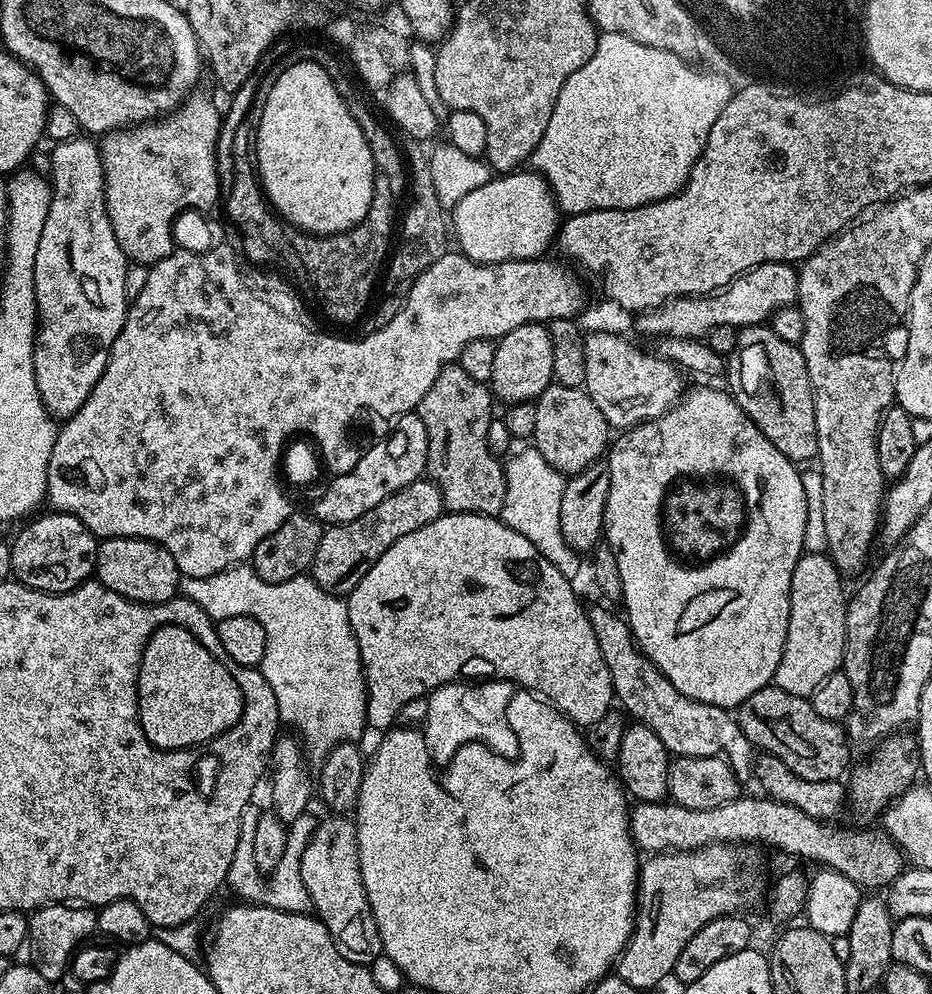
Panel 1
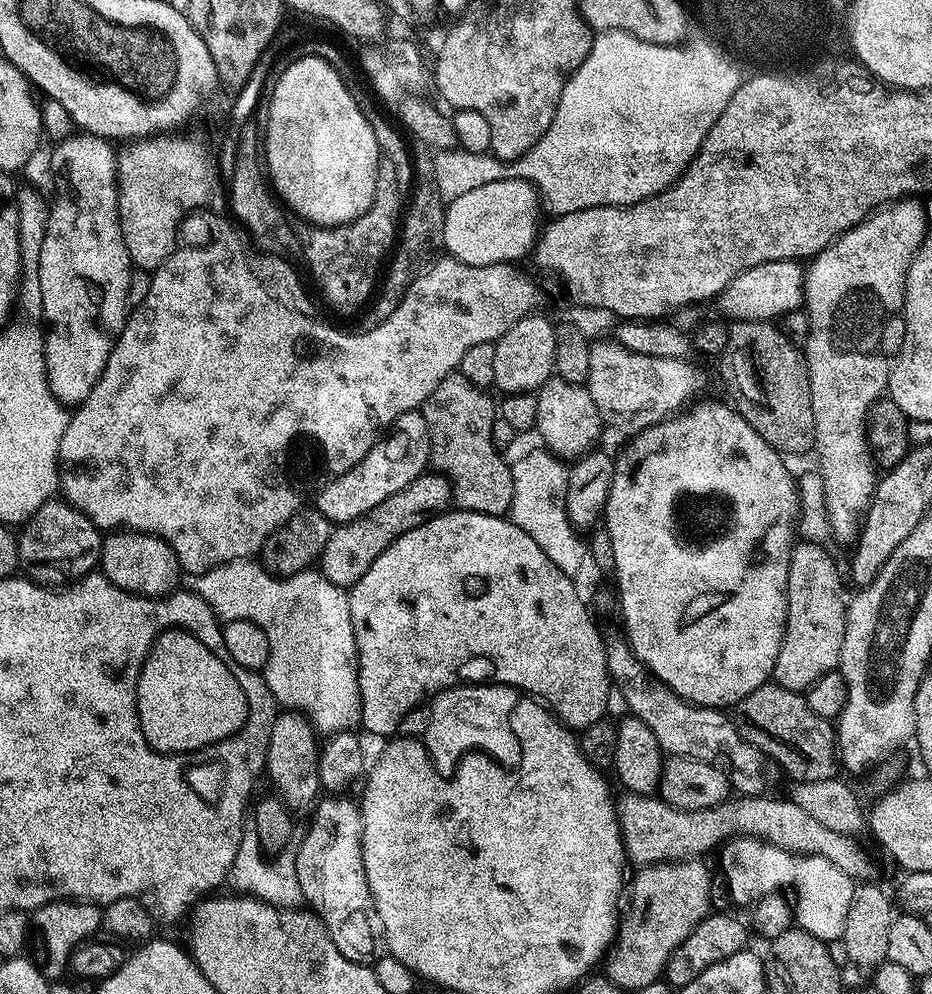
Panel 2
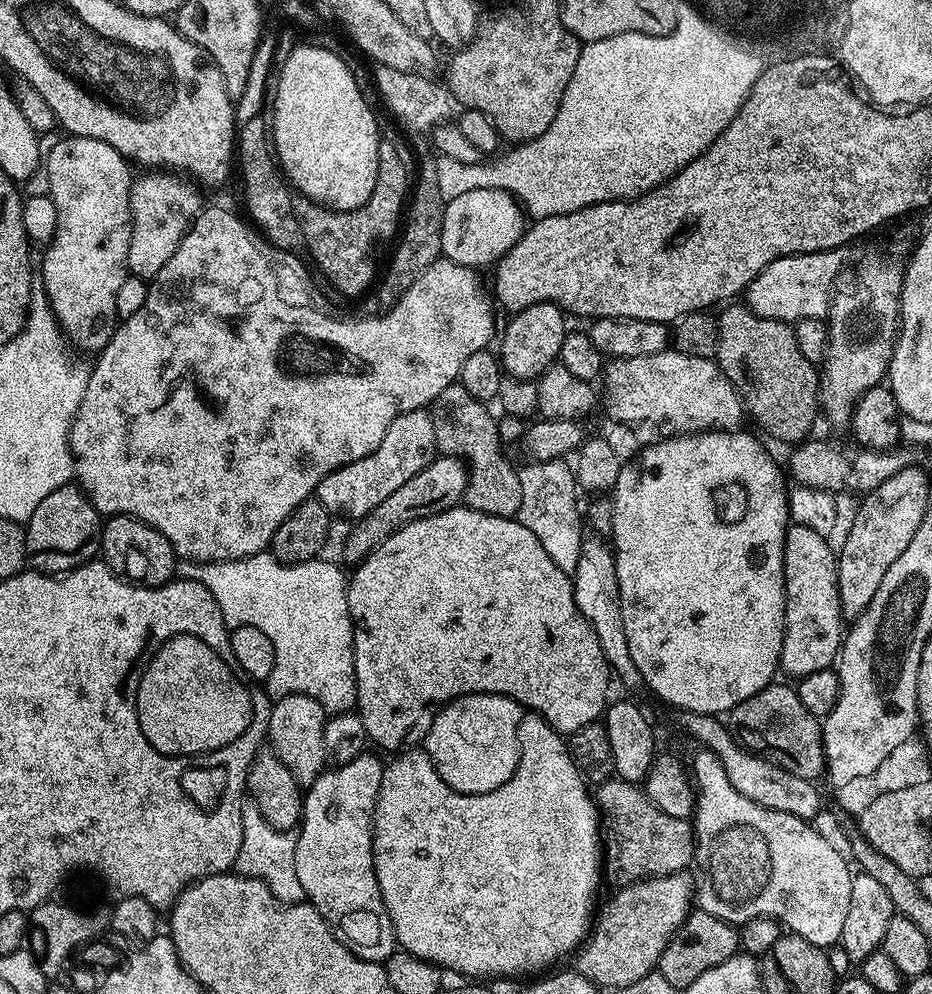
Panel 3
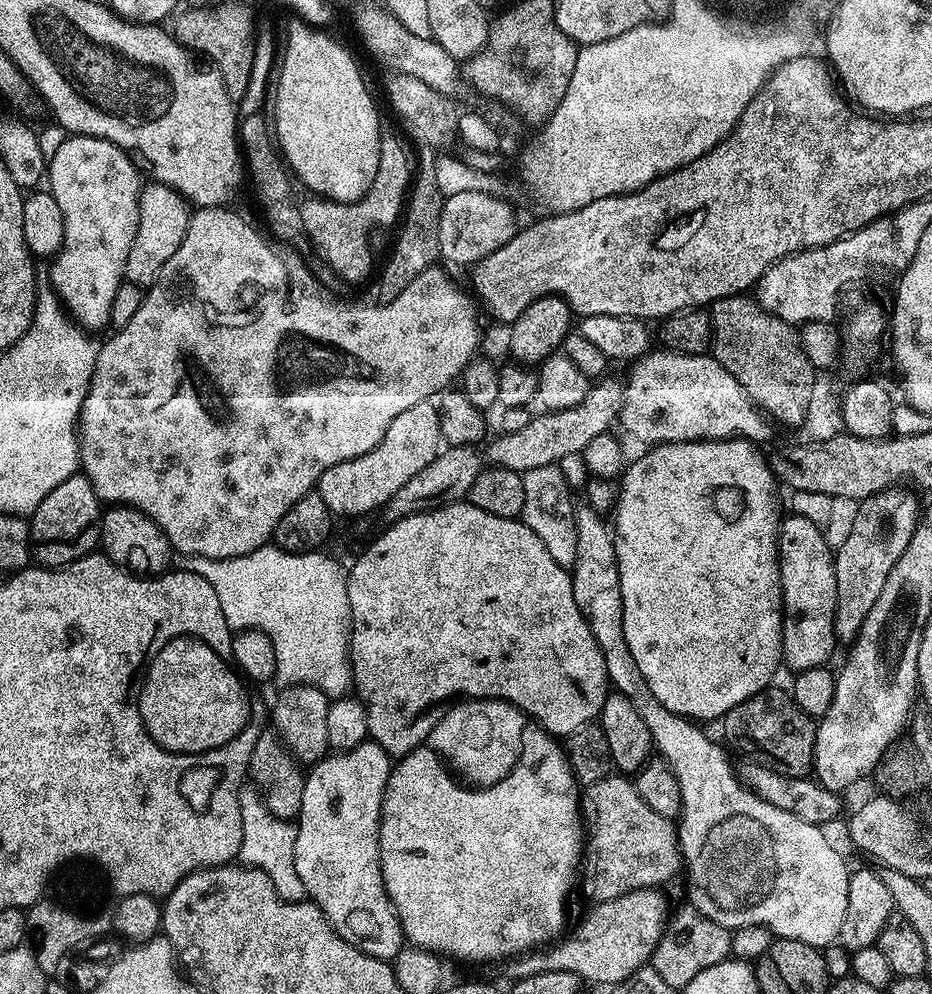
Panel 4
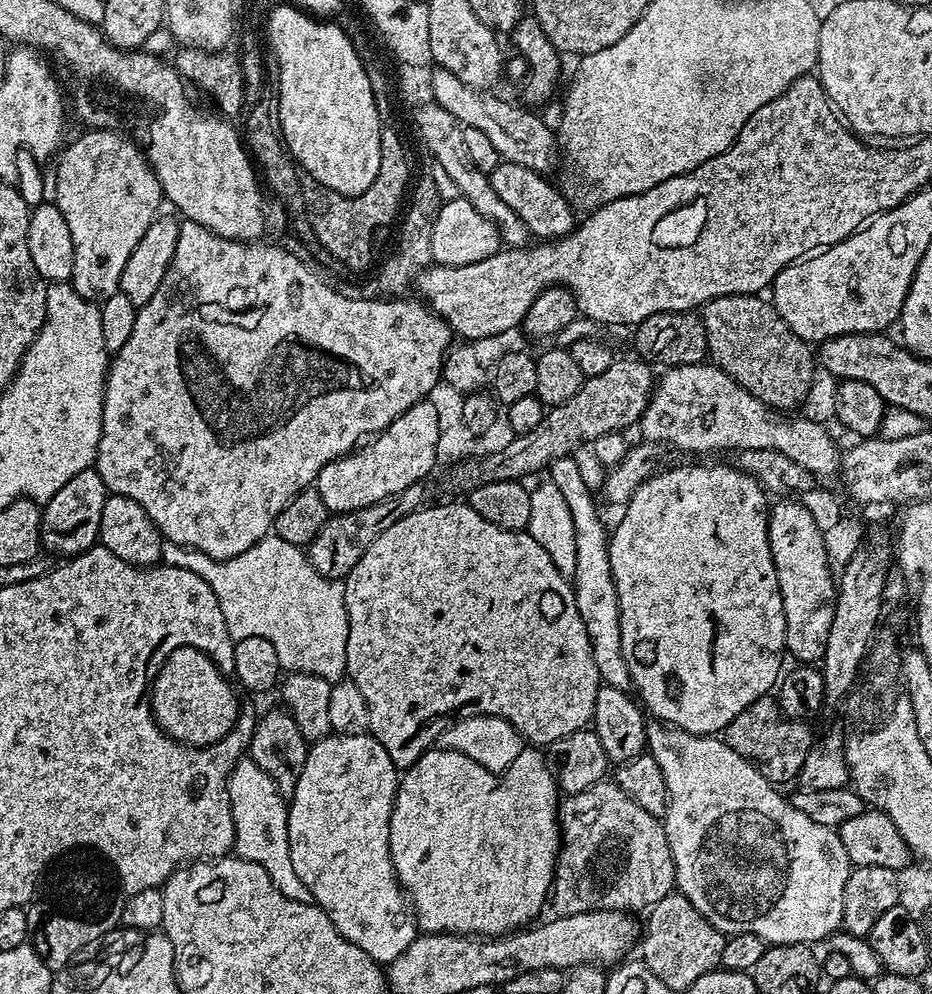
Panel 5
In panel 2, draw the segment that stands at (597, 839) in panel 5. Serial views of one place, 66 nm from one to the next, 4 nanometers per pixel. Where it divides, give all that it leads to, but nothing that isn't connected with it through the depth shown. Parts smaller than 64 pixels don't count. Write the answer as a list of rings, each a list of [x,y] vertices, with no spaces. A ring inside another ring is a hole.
[[[628,792],[621,800],[619,797],[615,801],[616,817],[620,819],[620,838],[624,842],[627,859],[631,863],[633,860],[636,866],[688,862],[691,856],[700,856],[710,851],[714,844],[723,843],[728,836],[726,832],[733,828],[736,831],[733,833],[765,838],[789,852],[822,856],[834,862],[834,866],[853,881],[864,882],[871,877],[868,875],[872,866],[857,839],[826,830],[822,822],[810,818],[810,814],[806,814],[806,810],[802,810],[802,806],[793,799],[774,800],[771,796],[740,796],[701,812],[687,812],[670,806],[655,795],[640,796],[636,792]]]

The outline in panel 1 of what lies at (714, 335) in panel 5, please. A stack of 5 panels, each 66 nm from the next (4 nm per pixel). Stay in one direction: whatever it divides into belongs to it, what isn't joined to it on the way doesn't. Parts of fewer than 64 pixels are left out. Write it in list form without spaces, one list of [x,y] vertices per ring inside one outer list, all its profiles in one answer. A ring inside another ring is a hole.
[[[744,326],[737,331],[736,344],[727,353],[728,384],[740,408],[793,462],[808,460],[818,453],[814,418],[812,379],[797,345],[778,338],[771,326]]]

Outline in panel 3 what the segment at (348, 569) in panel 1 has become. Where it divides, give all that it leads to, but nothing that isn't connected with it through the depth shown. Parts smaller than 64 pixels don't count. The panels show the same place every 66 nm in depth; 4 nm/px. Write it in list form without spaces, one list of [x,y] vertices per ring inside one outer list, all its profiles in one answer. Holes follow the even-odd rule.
[[[437,455],[425,468],[418,470],[418,474],[414,474],[414,478],[410,478],[410,482],[405,482],[404,485],[398,486],[398,490],[394,490],[394,494],[390,494],[390,498],[386,498],[386,502],[378,502],[378,506],[374,506],[374,510],[370,510],[370,514],[359,517],[353,523],[356,525],[353,526],[352,533],[344,540],[345,561],[343,560],[343,563],[345,565],[349,564],[348,566],[355,566],[369,556],[384,539],[388,536],[393,536],[402,526],[406,526],[418,518],[430,518],[440,512],[457,507],[464,499],[464,491],[467,485],[468,470],[464,461],[459,456]]]

